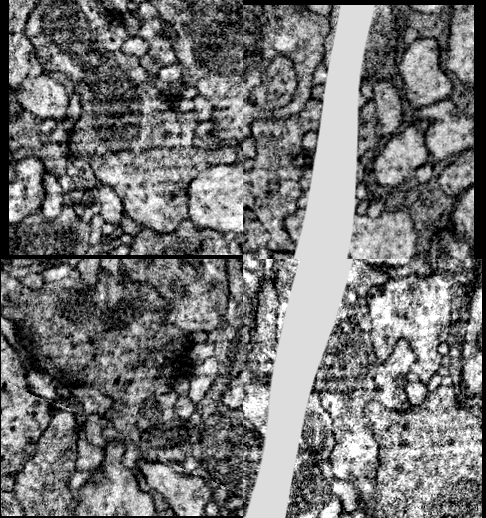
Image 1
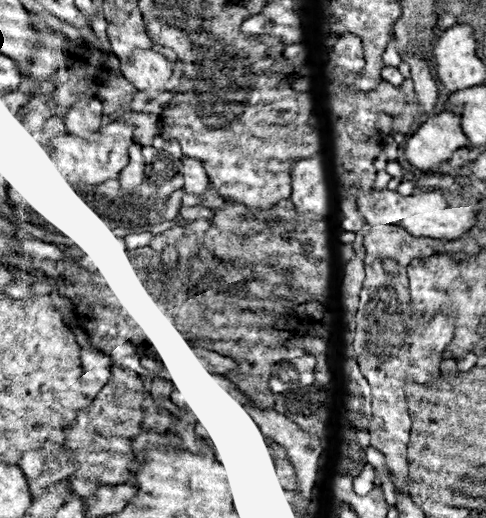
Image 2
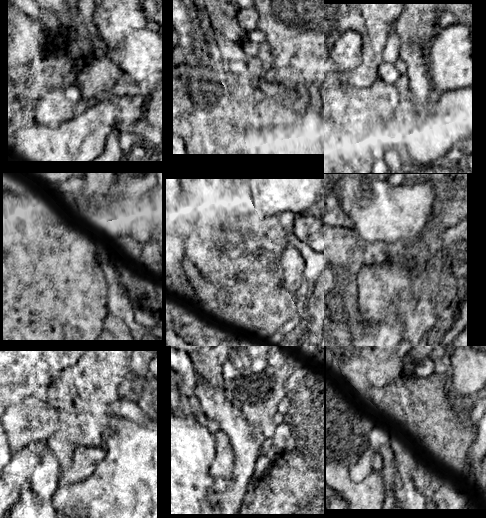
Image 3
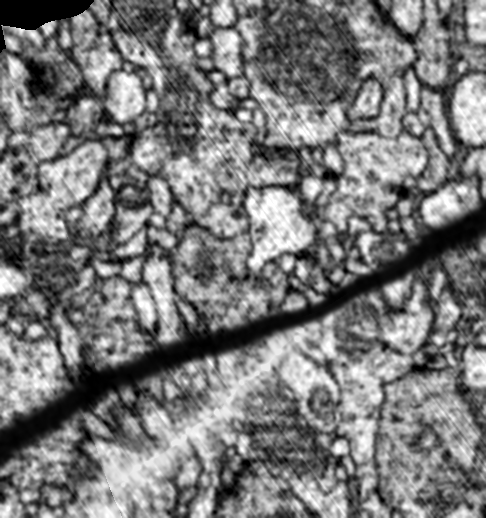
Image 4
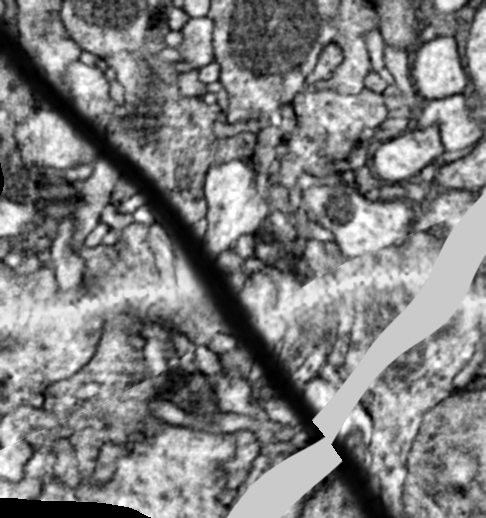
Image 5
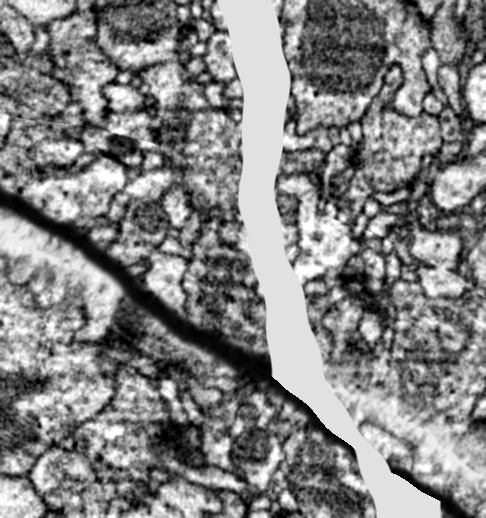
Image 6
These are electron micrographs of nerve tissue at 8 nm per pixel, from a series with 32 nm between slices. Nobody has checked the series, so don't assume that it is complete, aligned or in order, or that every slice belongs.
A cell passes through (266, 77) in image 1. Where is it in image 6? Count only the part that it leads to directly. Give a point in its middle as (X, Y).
(394, 148)

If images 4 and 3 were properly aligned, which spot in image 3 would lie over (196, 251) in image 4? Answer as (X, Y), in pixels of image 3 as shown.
(211, 223)

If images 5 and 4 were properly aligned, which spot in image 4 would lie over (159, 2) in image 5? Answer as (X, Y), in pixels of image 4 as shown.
(187, 9)

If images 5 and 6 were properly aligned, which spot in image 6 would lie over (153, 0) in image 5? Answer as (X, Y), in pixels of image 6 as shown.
(184, 12)

